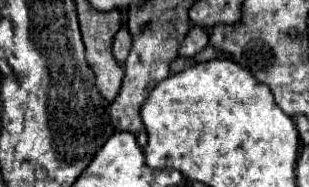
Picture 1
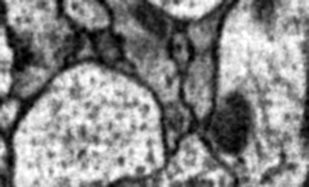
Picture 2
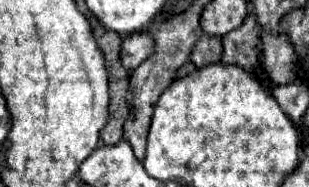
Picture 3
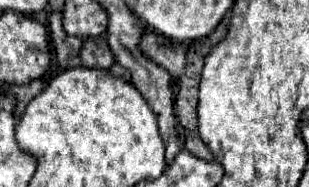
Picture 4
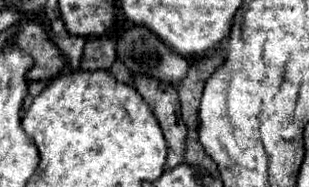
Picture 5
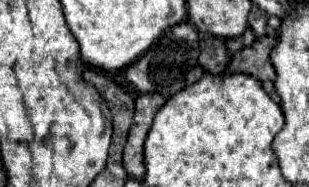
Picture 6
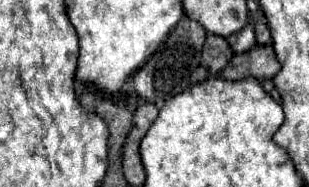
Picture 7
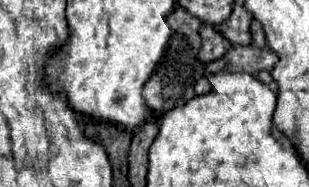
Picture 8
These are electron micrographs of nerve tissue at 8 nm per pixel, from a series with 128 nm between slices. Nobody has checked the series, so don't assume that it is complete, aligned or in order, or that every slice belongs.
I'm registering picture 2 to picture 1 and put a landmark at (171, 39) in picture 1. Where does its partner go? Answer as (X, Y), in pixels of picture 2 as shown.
(137, 39)

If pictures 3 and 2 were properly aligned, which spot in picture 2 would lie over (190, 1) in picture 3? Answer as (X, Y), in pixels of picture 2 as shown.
(118, 1)

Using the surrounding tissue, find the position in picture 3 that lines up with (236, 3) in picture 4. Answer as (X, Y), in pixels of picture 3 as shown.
(72, 3)

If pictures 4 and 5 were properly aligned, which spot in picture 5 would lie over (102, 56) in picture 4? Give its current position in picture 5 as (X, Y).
(105, 54)

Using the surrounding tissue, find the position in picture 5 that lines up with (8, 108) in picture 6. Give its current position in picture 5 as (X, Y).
(301, 110)

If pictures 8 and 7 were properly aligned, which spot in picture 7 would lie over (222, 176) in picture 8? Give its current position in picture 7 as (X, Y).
(221, 172)

